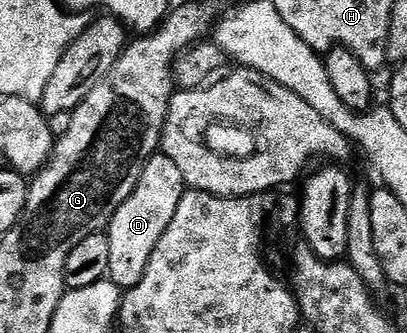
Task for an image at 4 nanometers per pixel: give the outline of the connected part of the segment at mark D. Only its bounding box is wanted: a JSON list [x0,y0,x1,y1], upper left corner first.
[107,151,187,290]

